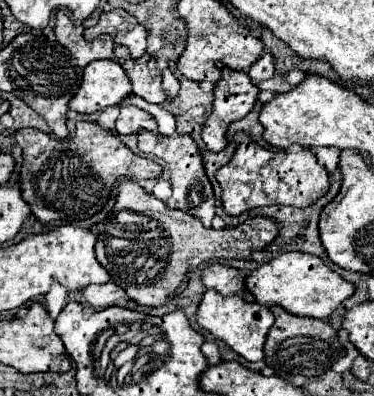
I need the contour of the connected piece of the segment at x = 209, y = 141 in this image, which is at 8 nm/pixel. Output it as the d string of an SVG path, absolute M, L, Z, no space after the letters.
M220 61L217 62L217 67L221 72L221 79L215 85L215 91L213 91L213 95L215 95L213 109L207 115L205 123L201 125L201 139L203 139L203 143L207 145L209 151L221 151L221 149L225 149L225 145L227 145L225 131L227 131L229 123L245 117L253 109L253 105L257 101L257 95L259 95L257 85L251 83L251 79L249 79L249 75L245 71L233 71L233 69L229 69L229 67L223 65Z

